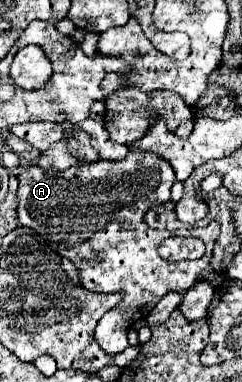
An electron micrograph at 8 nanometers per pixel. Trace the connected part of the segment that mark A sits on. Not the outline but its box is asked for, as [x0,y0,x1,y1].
[17,151,223,355]

